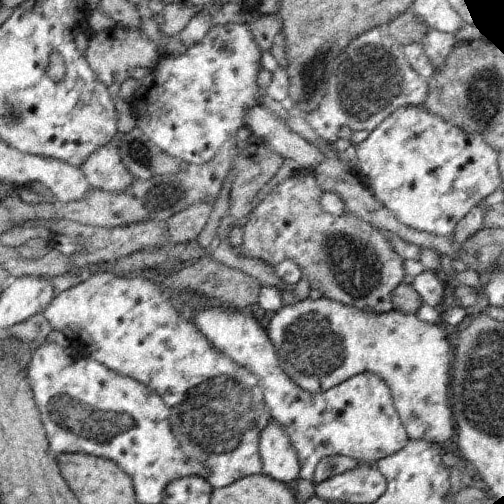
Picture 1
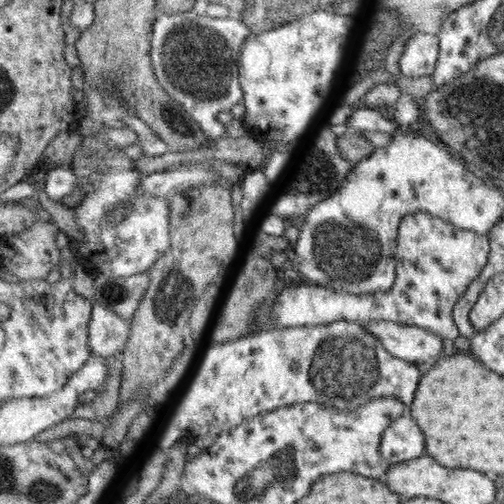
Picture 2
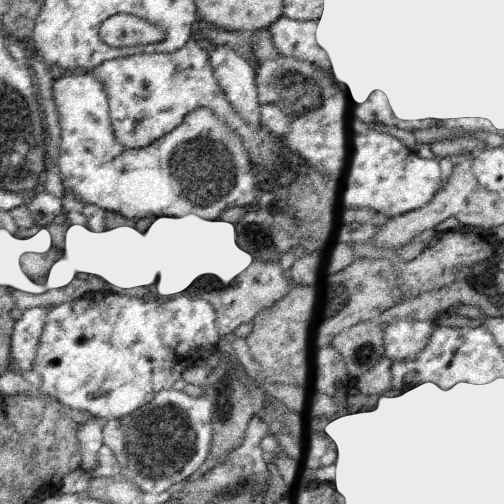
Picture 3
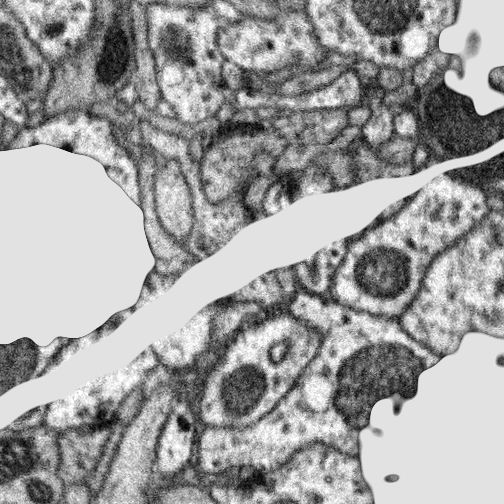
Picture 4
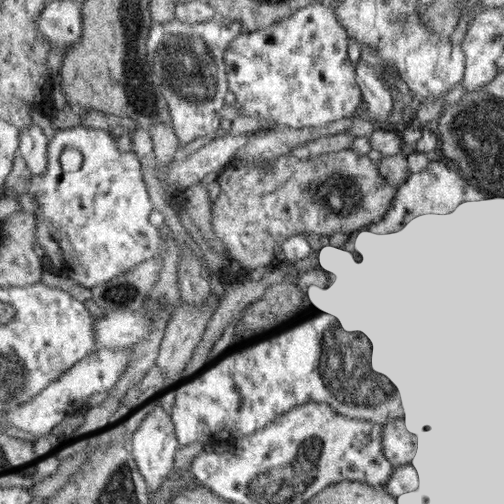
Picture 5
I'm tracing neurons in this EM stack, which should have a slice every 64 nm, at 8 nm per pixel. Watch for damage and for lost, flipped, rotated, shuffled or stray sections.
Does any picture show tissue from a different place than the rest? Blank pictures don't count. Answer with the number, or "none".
none

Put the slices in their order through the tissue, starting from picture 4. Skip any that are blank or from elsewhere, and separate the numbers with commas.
4, 5, 1, 2, 3

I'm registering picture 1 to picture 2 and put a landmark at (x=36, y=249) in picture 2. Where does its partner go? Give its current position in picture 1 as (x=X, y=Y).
(x=124, y=58)

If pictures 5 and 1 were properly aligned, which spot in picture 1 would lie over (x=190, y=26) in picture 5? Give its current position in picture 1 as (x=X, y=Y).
(x=400, y=65)

